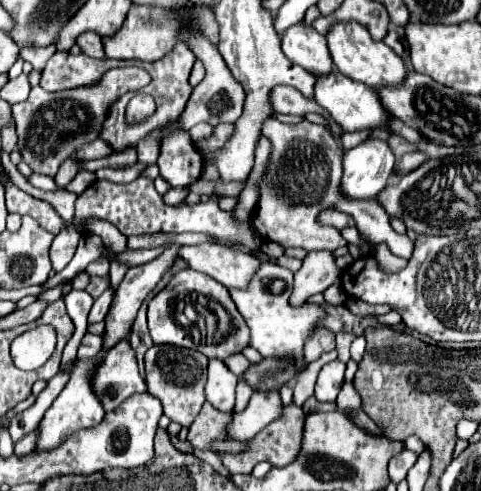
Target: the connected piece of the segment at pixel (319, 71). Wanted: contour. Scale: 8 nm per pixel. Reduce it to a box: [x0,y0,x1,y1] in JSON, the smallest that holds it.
[283,23,333,77]

